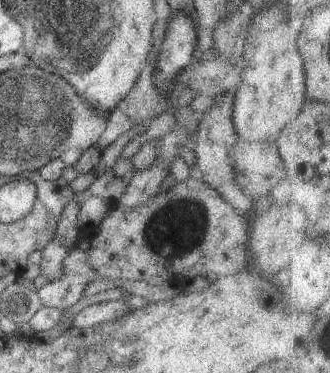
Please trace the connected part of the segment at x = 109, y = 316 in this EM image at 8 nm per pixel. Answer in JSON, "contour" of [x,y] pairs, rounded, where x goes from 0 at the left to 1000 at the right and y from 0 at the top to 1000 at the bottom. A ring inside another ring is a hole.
{"contour":[[[367,802],[315,807],[282,818],[261,815],[248,831],[224,845],[218,874],[239,882],[309,874],[345,863],[352,850],[370,847],[382,834],[397,831],[400,823],[388,823]]]}

